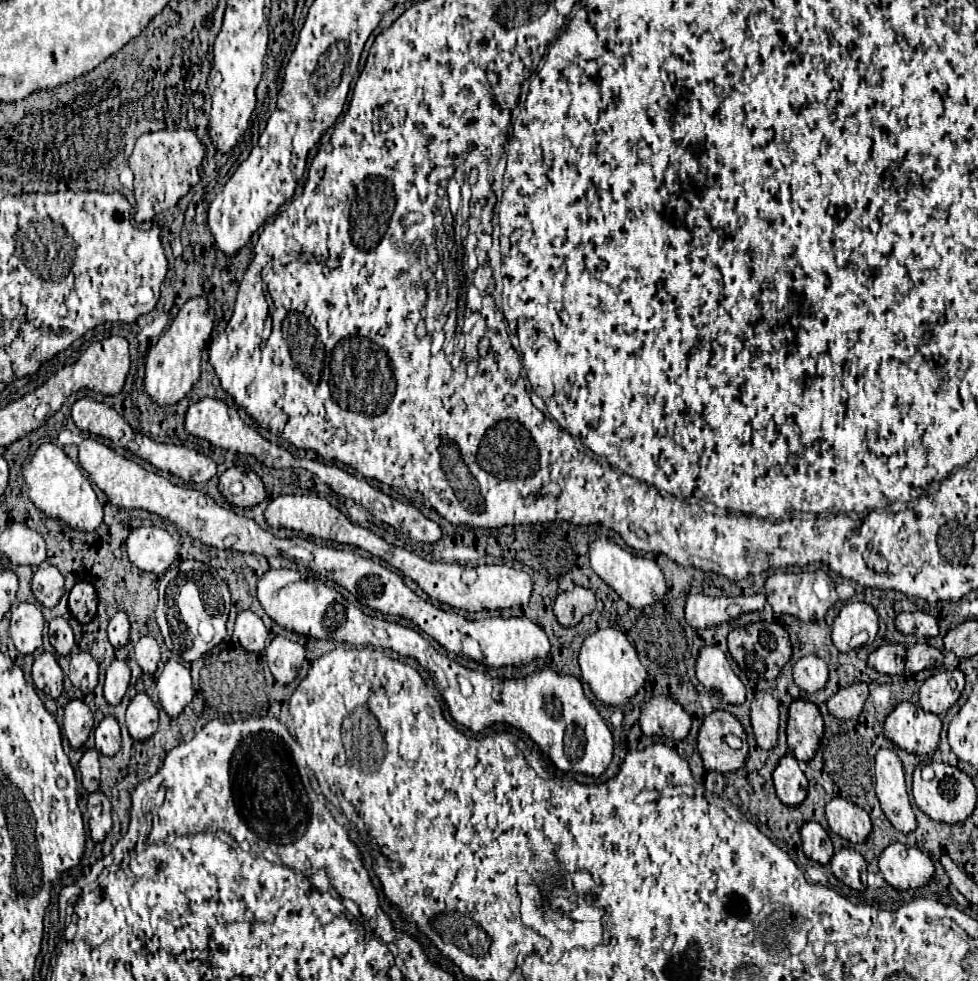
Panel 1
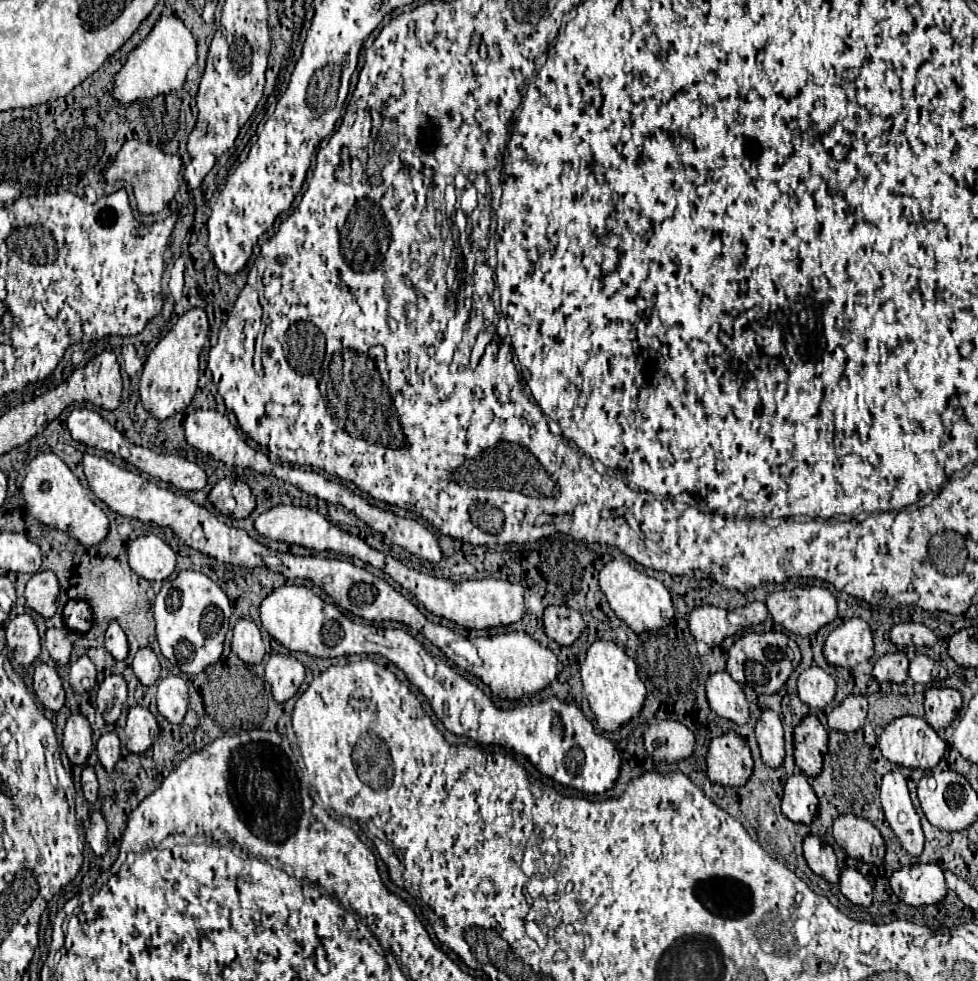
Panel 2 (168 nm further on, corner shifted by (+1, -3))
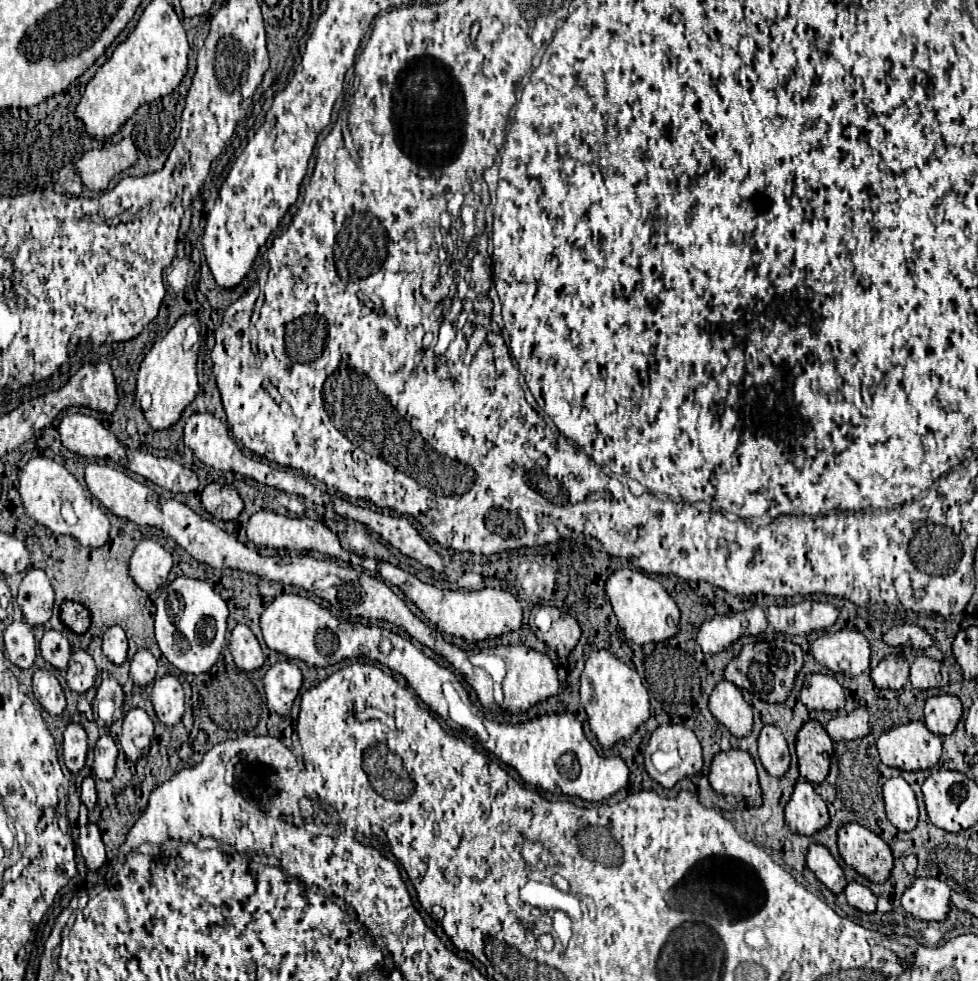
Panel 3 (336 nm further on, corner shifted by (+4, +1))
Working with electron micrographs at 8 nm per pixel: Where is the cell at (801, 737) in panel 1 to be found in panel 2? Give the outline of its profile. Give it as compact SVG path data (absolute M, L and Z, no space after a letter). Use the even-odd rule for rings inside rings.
M809 714L793 732L795 742L795 764L809 776L815 778L823 768L823 756L827 754L827 730L815 714Z

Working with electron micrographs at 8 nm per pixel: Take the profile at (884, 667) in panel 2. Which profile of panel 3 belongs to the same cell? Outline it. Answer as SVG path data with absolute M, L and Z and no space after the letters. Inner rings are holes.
M884 656L870 676L878 688L902 690L908 682L908 660L904 656Z

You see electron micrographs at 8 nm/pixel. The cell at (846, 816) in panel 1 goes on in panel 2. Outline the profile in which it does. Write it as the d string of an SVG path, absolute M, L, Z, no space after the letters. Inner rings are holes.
M847 814L835 820L833 836L839 848L851 858L861 860L869 866L883 866L885 862L885 840L881 832L867 820Z

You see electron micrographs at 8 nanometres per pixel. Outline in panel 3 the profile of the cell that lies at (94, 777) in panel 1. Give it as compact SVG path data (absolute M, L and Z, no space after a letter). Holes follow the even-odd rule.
M86 776L82 782L82 802L88 806L88 810L92 810L96 804L96 786L92 776Z

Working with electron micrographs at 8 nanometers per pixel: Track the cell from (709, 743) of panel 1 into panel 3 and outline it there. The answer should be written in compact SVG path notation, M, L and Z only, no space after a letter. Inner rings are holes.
M740 748L718 752L712 760L708 780L716 792L746 798L752 806L758 806L762 802L754 760Z

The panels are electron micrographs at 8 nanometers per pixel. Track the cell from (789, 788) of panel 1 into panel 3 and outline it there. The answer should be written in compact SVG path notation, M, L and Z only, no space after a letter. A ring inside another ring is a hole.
M806 780L796 782L794 794L786 804L784 816L792 832L806 834L806 836L812 836L814 832L818 832L830 822L824 800L814 790L814 786Z

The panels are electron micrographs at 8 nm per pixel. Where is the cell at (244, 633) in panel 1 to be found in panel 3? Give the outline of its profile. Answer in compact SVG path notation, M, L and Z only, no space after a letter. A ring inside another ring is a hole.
M236 624L230 634L230 652L238 668L252 672L264 664L262 648L254 636L254 632L246 624Z

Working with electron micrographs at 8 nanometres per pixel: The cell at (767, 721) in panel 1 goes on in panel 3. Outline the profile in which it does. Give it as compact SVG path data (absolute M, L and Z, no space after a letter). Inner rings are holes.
M764 724L758 736L758 756L762 766L772 776L782 776L788 770L790 764L790 752L788 744L784 740L784 734L774 724Z

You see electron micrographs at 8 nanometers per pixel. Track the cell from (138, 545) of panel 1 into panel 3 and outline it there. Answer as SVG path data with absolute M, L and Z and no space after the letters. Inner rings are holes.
M140 540L130 558L130 576L134 582L146 590L156 592L168 578L172 568L172 554L156 540Z

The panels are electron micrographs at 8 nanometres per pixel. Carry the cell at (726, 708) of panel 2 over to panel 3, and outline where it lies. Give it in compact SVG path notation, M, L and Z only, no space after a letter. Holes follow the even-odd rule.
M718 682L710 694L708 706L712 716L734 736L744 738L752 732L752 708L732 682Z

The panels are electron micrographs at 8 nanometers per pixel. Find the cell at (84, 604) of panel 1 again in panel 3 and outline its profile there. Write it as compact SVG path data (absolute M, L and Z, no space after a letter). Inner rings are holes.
M66 600L66 602L62 602L62 608L60 608L60 620L72 632L84 634L90 626L90 612L82 604Z

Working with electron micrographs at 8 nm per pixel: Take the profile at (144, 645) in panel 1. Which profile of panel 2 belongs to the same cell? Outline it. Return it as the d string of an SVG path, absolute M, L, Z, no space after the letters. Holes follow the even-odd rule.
M141 648L135 654L133 672L143 686L151 686L153 682L157 682L159 672L161 672L161 664L159 664L159 658L155 656L155 652L151 648Z

